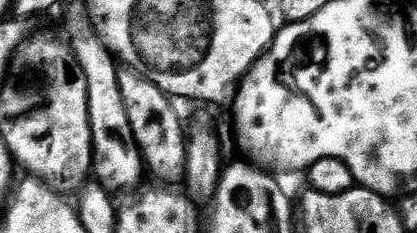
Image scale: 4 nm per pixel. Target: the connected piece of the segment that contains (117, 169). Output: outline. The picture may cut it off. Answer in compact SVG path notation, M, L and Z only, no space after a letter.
M84 38L84 42L80 42L80 54L76 58L84 58L82 68L86 76L88 111L90 112L93 175L97 183L109 195L119 198L124 194L132 193L141 182L142 174L144 176L143 158L140 151L133 146L129 118L119 86L122 74L121 71L116 71L118 66L113 55L106 47L96 46L96 42L92 42L92 38Z

